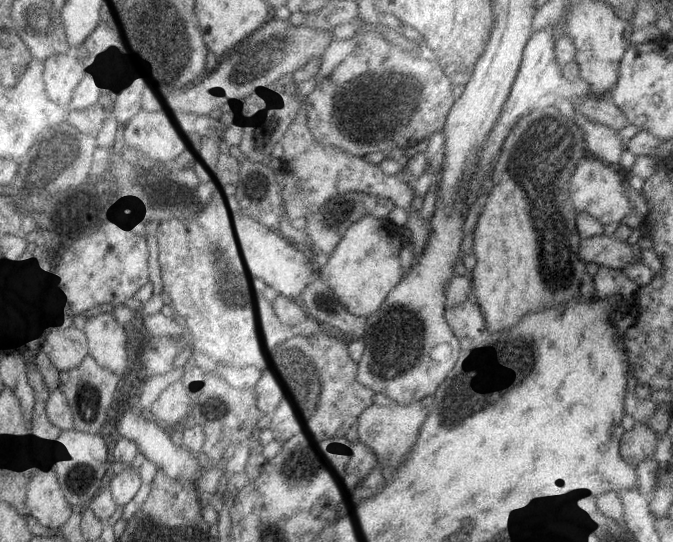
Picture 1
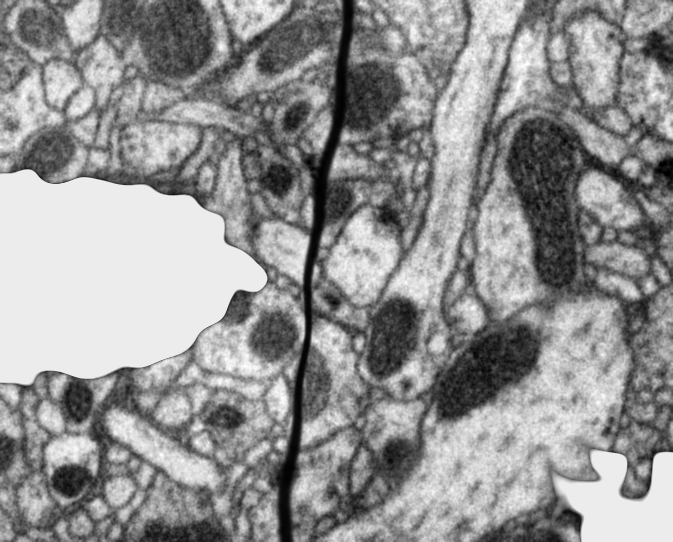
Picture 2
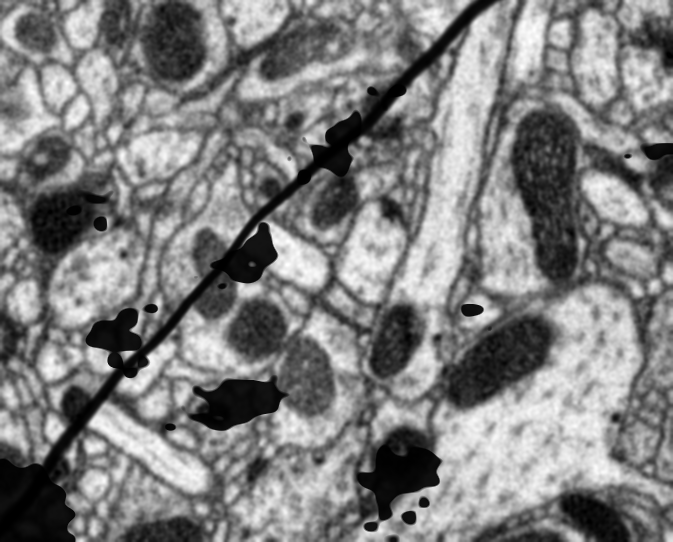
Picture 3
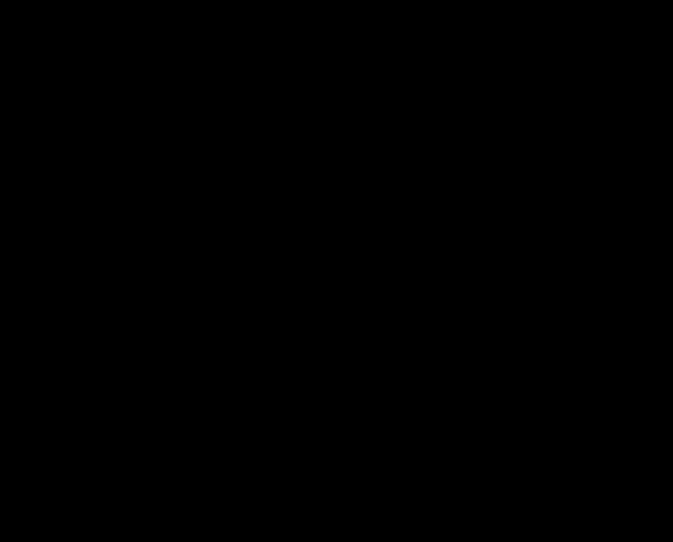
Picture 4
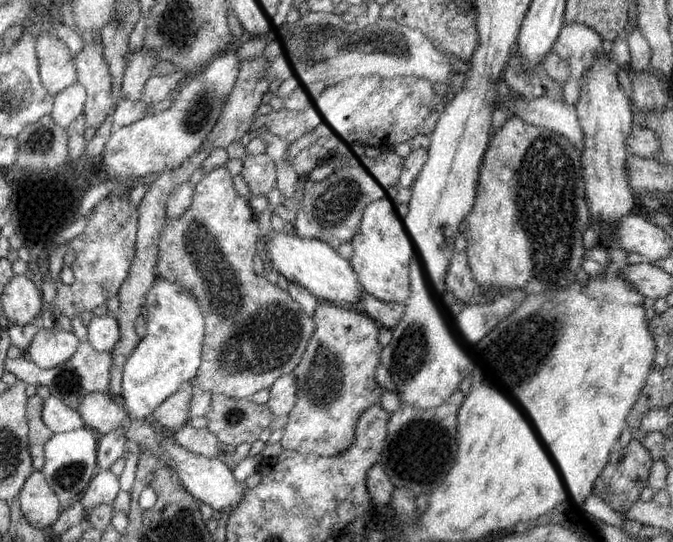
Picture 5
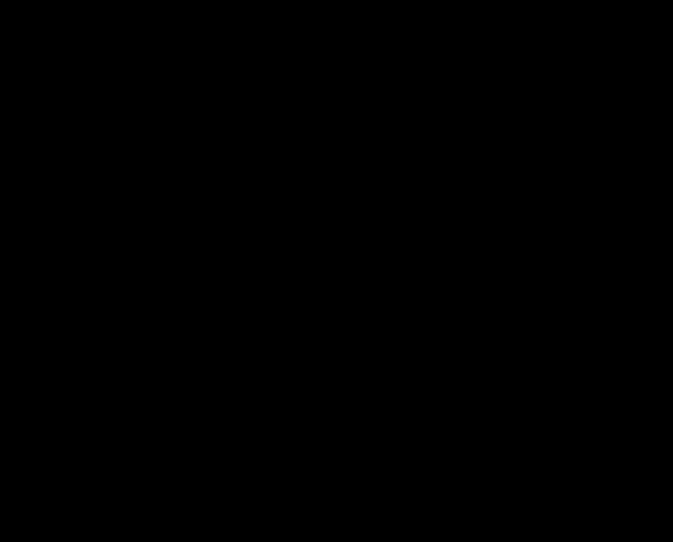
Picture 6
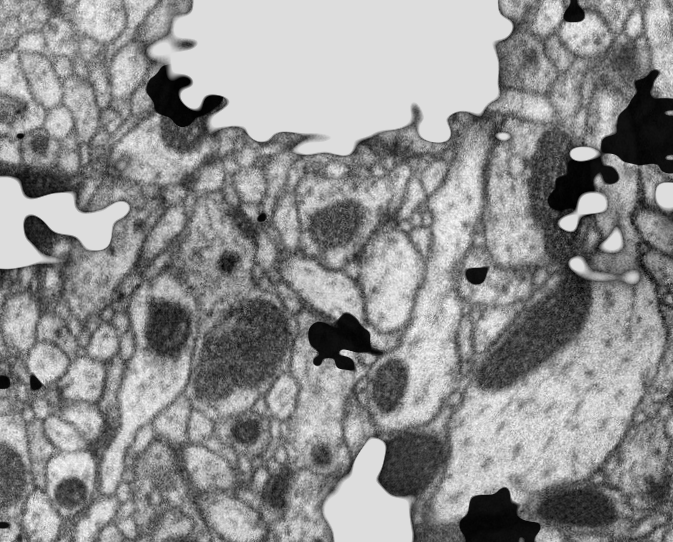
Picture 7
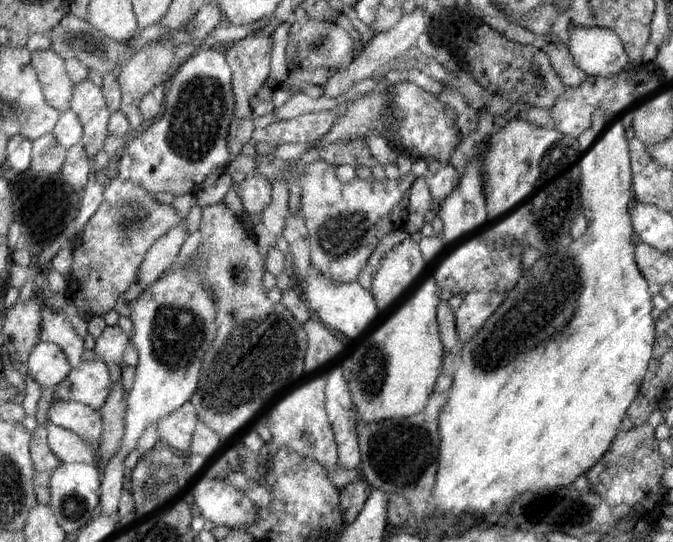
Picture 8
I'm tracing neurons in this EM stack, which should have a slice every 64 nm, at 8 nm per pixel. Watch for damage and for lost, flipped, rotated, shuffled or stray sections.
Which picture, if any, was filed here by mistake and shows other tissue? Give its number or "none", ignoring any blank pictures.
none

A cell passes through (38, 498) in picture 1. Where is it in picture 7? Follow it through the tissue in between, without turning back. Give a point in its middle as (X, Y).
(40, 520)

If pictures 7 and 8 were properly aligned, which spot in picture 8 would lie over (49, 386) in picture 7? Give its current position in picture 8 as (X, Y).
(51, 389)

